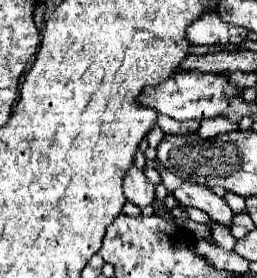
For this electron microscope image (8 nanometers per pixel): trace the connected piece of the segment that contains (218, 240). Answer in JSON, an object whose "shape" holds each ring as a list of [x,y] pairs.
{"shape":[[[220,223],[210,225],[210,229],[212,229],[212,239],[214,239],[214,243],[216,243],[216,245],[220,245],[222,249],[232,251],[232,247],[234,247],[236,239],[232,237],[230,229],[228,229],[228,227],[224,227],[224,225],[220,225]]]}

